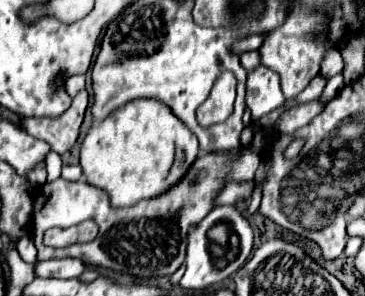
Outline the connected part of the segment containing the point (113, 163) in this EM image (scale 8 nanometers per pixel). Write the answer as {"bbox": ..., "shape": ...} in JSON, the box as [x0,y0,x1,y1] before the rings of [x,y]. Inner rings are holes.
{"bbox":[80,98,198,208],"shape":[[[138,98],[120,106],[108,118],[96,122],[88,130],[80,150],[80,166],[84,170],[84,180],[88,180],[88,184],[106,190],[112,206],[124,208],[134,206],[142,198],[154,198],[156,194],[162,194],[168,186],[180,180],[184,172],[188,172],[198,152],[198,138],[184,126],[184,122],[180,122],[178,116],[174,116],[174,112],[164,102],[156,98]]]}

